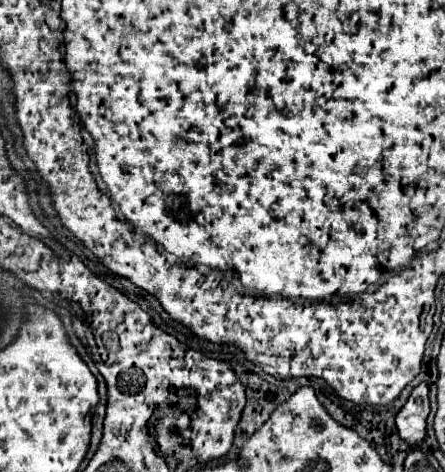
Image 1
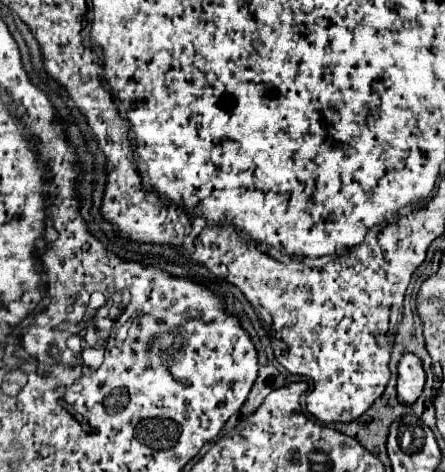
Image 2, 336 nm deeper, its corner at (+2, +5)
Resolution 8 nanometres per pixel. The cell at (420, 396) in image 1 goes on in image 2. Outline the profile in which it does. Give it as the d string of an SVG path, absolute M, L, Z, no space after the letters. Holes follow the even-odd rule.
M404 354L404 358L398 364L398 386L396 386L398 402L404 406L412 406L422 394L424 384L426 374L422 362L414 354Z

